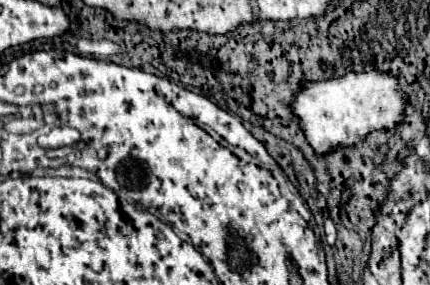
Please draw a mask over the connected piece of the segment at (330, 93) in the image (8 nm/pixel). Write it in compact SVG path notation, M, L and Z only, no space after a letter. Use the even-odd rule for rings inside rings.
M389 71L347 73L341 79L303 81L291 99L291 113L299 119L307 143L317 157L355 147L357 139L365 139L373 131L389 131L405 123L409 95L401 89L401 79Z

